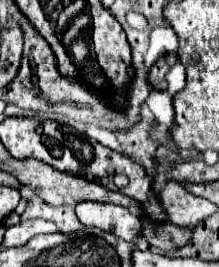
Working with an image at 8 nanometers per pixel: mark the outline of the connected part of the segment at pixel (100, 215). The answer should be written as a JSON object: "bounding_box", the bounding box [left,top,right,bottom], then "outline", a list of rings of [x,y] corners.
{"bounding_box":[75,202,141,242],"outline":[[[89,202],[89,204],[77,204],[75,212],[85,226],[101,228],[127,242],[133,242],[141,234],[141,218],[131,214],[123,206]]]}

